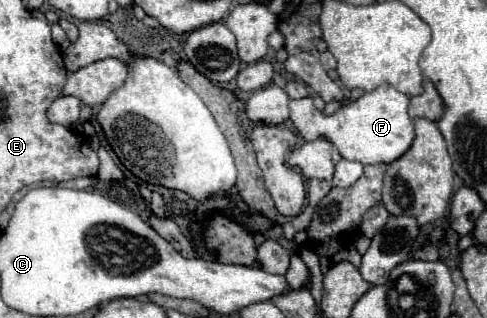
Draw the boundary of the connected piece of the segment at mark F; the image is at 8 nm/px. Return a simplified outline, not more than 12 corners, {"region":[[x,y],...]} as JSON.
{"region":[[381,85],[323,117],[289,101],[305,141],[325,135],[343,159],[397,161],[413,143],[409,97]]}

